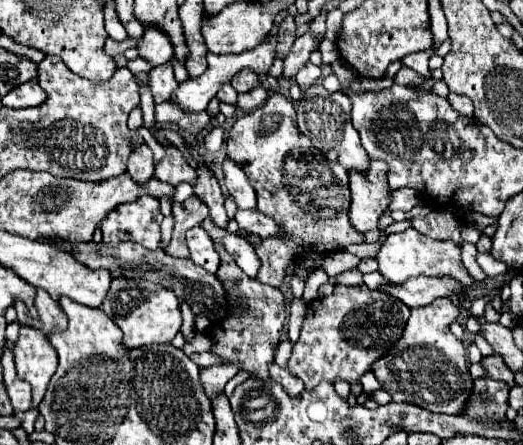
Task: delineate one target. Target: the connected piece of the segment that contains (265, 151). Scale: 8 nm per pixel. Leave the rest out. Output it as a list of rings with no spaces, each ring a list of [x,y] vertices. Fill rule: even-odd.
[[[273,92],[269,100],[259,106],[253,112],[247,112],[239,116],[229,132],[227,140],[227,154],[231,160],[235,160],[241,170],[247,174],[251,186],[257,192],[257,208],[271,216],[279,226],[285,228],[287,238],[267,238],[263,240],[255,252],[261,260],[261,270],[257,280],[269,286],[281,286],[287,278],[287,268],[295,264],[305,252],[319,252],[319,254],[331,254],[337,248],[347,248],[349,244],[361,244],[363,234],[357,232],[347,216],[349,210],[349,176],[345,168],[337,162],[329,162],[321,152],[311,154],[311,140],[301,136],[295,124],[295,108],[291,100],[281,96],[279,92]]]

